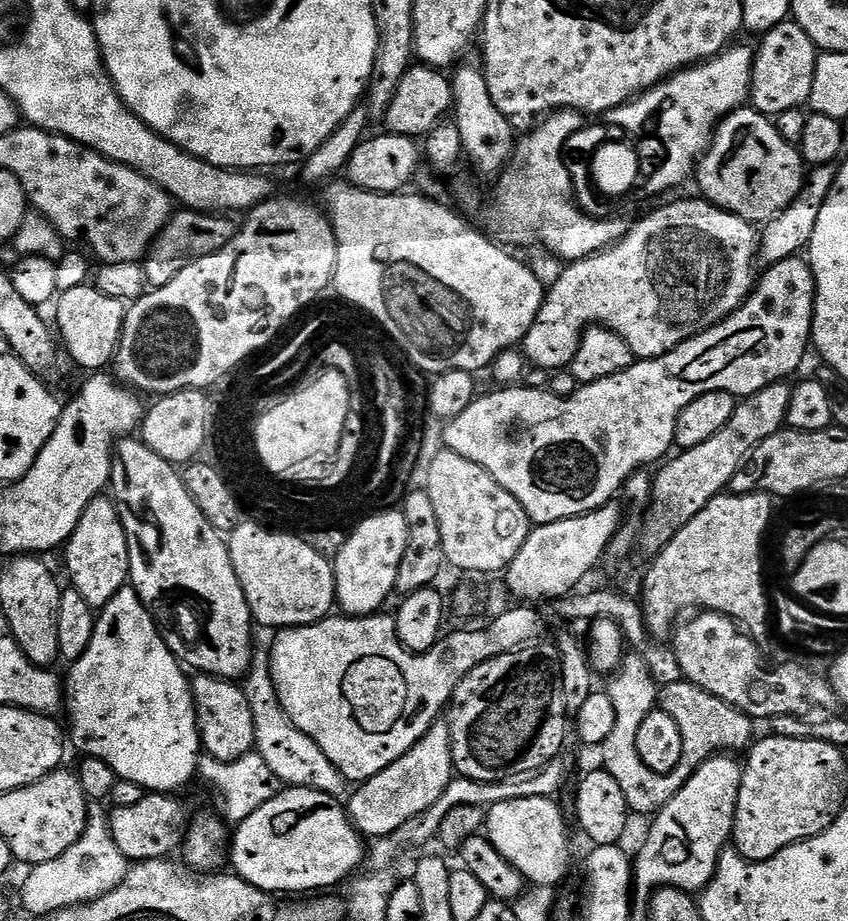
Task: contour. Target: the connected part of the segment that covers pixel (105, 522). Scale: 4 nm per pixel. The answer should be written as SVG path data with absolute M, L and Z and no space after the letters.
M107 495L95 496L86 506L74 534L68 539L63 549L64 564L68 567L70 587L86 602L93 610L99 610L118 594L120 588L129 583L130 577L130 550L124 523L120 520L120 511L115 503Z

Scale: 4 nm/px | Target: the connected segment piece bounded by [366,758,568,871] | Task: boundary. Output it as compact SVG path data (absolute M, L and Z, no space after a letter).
M557 758L545 764L538 772L523 778L513 778L510 780L500 780L496 784L483 784L477 780L465 780L454 778L446 786L442 798L430 806L420 816L410 818L410 822L402 822L398 830L394 830L385 836L377 836L371 841L366 852L366 864L371 871L380 871L383 868L391 869L396 859L403 854L407 848L420 848L427 840L432 840L436 836L436 831L444 824L444 819L451 814L455 808L481 808L487 810L498 802L510 802L518 798L538 798L547 796L549 798L559 797L560 787L568 780L568 764L564 758Z

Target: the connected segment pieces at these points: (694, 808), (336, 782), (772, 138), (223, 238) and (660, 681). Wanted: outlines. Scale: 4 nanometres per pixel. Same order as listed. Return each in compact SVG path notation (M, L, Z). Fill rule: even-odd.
M728 754L711 756L694 775L690 777L670 798L670 802L659 812L655 813L651 821L652 829L640 848L640 853L634 856L634 896L647 901L657 888L680 888L684 892L699 893L712 880L716 873L716 864L720 861L720 853L725 851L726 845L732 838L732 827L736 817L736 803L738 790L742 782L742 764L738 759Z
M253 655L252 666L247 676L243 677L242 687L250 702L250 714L254 714L254 751L278 776L281 785L313 788L337 798L343 797L346 781L342 773L330 762L330 758L326 758L326 754L322 754L322 750L318 750L318 742L314 742L314 738L306 738L306 734L302 734L302 730L298 730L298 726L294 726L282 710L274 690L272 665L267 655Z
M751 106L737 108L716 125L712 143L694 169L694 181L700 187L699 195L703 199L722 210L733 212L753 226L767 225L769 220L790 207L792 201L799 196L805 179L806 165L800 156L799 147L786 142L786 138L778 134L775 123Z
M191 210L173 211L172 217L166 226L156 235L156 241L148 248L148 255L142 263L144 273L152 288L166 286L166 282L174 282L190 262L203 256L214 254L222 250L236 237L238 231L237 221L224 214L209 214L207 212L194 212Z
M597 588L587 596L580 596L575 592L569 593L564 597L557 597L553 601L552 607L558 617L568 622L578 622L585 620L591 622L596 619L612 620L614 621L624 634L625 643L631 648L631 651L637 655L644 663L649 672L650 677L655 681L657 687L663 688L666 685L674 685L683 681L681 668L678 666L678 660L674 656L674 652L664 645L658 646L657 641L654 641L648 633L645 626L644 612L641 603L633 597L625 593L612 592L604 590L604 588Z

